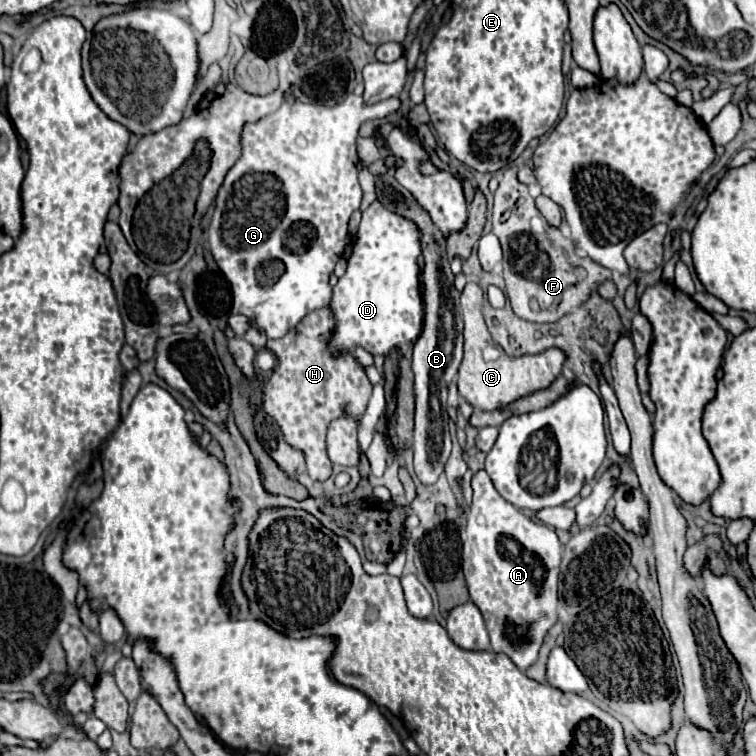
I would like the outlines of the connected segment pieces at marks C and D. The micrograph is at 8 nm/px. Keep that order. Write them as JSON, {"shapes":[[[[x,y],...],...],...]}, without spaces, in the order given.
{"shapes":[[[[467,282],[461,292],[461,312],[465,320],[465,350],[463,350],[463,360],[459,366],[459,380],[457,380],[459,394],[473,408],[495,410],[523,396],[529,396],[537,390],[549,388],[551,382],[561,374],[565,352],[559,348],[549,348],[533,356],[519,356],[519,358],[507,356],[503,348],[499,348],[499,344],[495,344],[495,340],[491,338],[483,320],[481,304],[483,304],[483,290],[475,282]]],[[[379,202],[361,214],[359,234],[347,258],[347,270],[333,286],[329,304],[335,316],[335,330],[327,340],[327,348],[333,356],[353,352],[357,346],[369,354],[385,356],[391,348],[417,340],[423,328],[419,254],[419,230],[411,220],[389,212]]]]}

